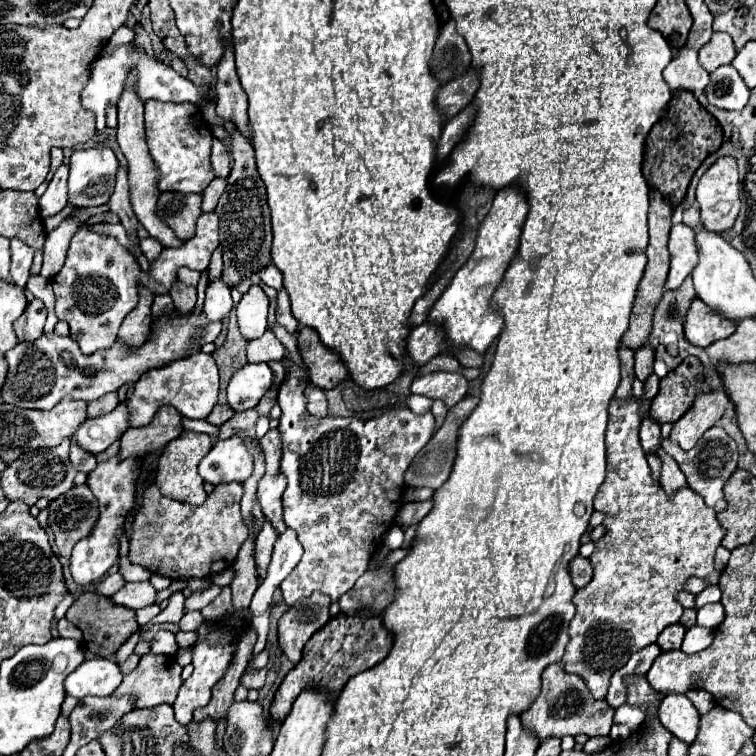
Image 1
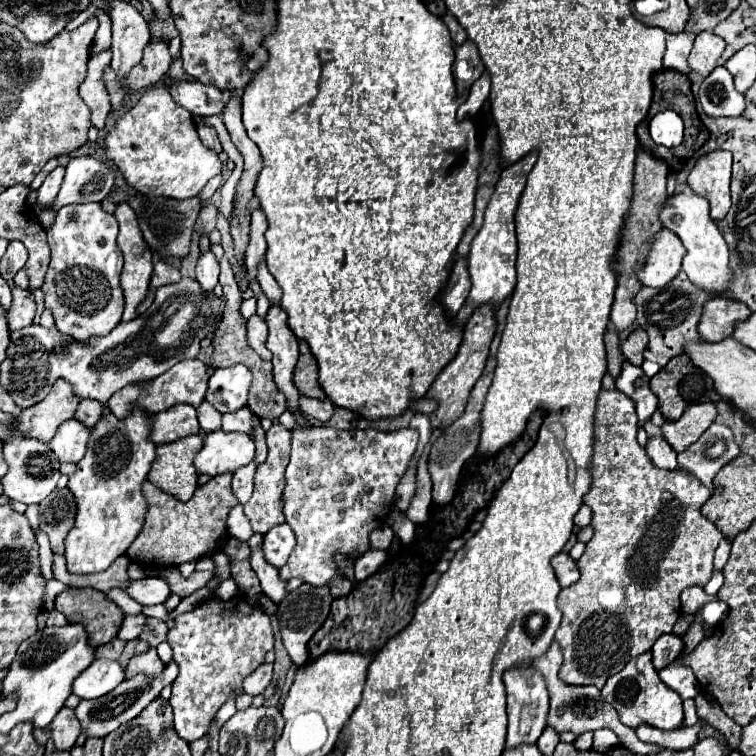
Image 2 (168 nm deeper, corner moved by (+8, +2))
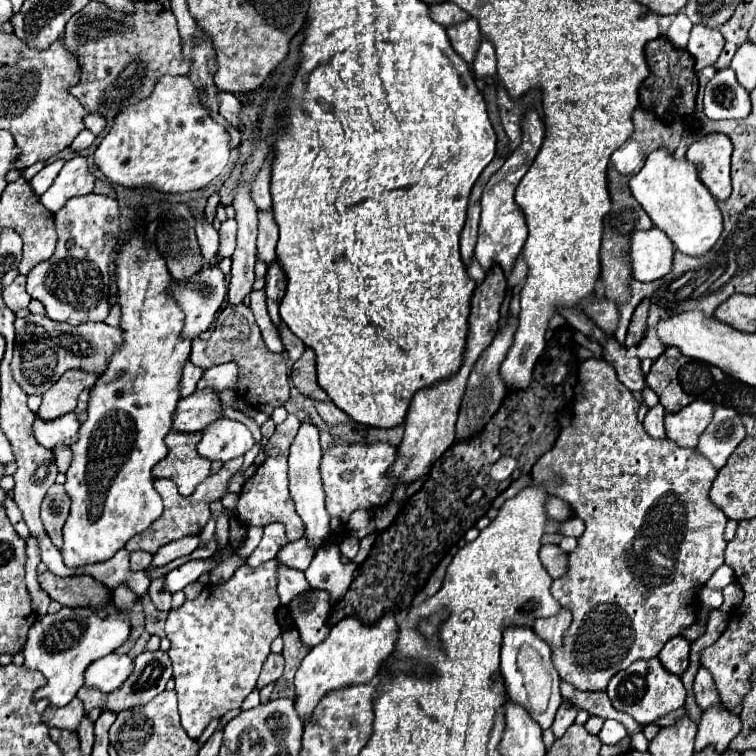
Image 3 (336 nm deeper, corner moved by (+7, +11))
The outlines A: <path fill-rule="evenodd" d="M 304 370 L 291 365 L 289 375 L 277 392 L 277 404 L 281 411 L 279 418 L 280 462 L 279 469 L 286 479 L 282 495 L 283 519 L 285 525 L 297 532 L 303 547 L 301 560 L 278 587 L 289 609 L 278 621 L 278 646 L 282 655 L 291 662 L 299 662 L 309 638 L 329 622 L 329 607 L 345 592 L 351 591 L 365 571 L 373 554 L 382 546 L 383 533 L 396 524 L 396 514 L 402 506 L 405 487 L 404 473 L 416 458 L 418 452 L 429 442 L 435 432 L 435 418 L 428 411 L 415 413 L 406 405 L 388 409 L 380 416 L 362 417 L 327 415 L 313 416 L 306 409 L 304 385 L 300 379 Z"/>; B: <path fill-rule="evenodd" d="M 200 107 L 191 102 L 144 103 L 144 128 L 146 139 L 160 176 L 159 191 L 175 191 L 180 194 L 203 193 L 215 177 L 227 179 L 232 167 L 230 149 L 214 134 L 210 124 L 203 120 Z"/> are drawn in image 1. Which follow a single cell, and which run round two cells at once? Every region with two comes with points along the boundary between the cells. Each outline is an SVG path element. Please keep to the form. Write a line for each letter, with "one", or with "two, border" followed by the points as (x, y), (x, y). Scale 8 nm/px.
A: two, border (331, 603), (325, 594), (313, 591), (289, 607)
B: two, border (214, 138), (211, 143), (209, 163), (212, 172), (216, 176)

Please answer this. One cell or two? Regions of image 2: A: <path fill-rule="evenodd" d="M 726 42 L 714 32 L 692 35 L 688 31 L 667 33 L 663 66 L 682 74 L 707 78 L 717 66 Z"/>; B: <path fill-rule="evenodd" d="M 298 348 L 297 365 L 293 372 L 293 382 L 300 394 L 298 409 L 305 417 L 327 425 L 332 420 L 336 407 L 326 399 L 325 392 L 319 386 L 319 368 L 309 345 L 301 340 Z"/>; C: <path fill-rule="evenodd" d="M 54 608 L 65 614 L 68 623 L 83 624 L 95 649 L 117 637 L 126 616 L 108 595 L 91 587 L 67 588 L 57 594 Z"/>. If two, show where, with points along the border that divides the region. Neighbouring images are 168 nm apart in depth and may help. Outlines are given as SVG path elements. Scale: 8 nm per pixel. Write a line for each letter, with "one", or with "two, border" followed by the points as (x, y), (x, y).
A: two, border (695, 36), (687, 57), (692, 75)
B: two, border (300, 396), (306, 395), (320, 400), (325, 399)
C: one

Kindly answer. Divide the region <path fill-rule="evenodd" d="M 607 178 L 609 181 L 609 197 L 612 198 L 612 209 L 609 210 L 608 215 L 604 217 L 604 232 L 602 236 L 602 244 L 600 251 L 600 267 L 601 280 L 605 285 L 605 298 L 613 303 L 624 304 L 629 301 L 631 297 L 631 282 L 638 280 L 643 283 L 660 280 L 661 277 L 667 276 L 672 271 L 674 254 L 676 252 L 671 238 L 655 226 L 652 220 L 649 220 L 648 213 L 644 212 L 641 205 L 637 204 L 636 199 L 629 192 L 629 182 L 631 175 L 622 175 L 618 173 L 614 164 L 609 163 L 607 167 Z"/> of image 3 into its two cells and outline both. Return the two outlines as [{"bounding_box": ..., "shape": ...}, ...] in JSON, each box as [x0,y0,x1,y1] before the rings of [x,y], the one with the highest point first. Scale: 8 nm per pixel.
[{"bounding_box":[600,163,653,304],"shape":[[[609,163],[607,167],[607,178],[609,181],[609,197],[612,198],[612,209],[604,217],[604,232],[600,251],[601,280],[605,285],[605,298],[613,303],[624,304],[631,297],[631,282],[633,281],[633,270],[629,258],[629,244],[632,236],[638,231],[652,229],[653,222],[649,220],[648,213],[644,212],[641,205],[629,192],[631,175],[618,173],[614,164]]]},{"bounding_box":[629,226,675,283],"shape":[[[655,226],[634,233],[629,244],[633,280],[643,283],[660,280],[672,271],[675,246],[671,238]]]}]

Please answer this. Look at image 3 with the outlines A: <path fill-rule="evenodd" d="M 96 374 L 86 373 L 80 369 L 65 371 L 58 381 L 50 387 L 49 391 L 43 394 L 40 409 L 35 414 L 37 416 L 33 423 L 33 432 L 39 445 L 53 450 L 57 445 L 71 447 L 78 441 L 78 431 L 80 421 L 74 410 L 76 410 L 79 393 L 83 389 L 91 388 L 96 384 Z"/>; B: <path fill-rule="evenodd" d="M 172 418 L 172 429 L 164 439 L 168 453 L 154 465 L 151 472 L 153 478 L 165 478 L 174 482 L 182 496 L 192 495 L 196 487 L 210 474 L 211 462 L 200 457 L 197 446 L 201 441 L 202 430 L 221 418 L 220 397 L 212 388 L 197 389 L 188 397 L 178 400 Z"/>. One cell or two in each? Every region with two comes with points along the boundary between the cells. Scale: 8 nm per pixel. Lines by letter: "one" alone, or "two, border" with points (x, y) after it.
A: two, border (73, 412), (70, 411), (51, 420), (37, 418)
B: two, border (171, 430), (176, 432), (201, 432)

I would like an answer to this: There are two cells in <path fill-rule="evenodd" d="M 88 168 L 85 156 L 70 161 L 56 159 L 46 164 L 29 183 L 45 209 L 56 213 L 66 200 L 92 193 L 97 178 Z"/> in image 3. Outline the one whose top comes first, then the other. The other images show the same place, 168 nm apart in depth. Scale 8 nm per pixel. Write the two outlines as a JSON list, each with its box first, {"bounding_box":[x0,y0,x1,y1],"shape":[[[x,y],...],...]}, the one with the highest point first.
[{"bounding_box":[39,156,97,213],"shape":[[[76,156],[66,161],[52,186],[39,195],[40,203],[49,213],[56,213],[70,198],[92,193],[97,178],[88,168],[85,156]]]},{"bounding_box":[29,159,66,195],"shape":[[[56,159],[46,164],[44,169],[41,169],[29,182],[30,186],[32,186],[33,193],[43,195],[43,193],[52,186],[52,183],[54,183],[56,177],[60,174],[60,170],[62,170],[64,164],[66,164],[64,159]]]}]

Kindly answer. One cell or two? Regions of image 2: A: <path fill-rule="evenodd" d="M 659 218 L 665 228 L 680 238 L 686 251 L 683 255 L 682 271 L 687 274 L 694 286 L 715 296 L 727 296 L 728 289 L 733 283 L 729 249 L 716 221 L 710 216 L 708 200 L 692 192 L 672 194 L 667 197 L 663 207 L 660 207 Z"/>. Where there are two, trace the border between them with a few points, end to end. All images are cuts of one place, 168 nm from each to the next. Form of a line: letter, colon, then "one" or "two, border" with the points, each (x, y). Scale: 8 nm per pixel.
A: one

